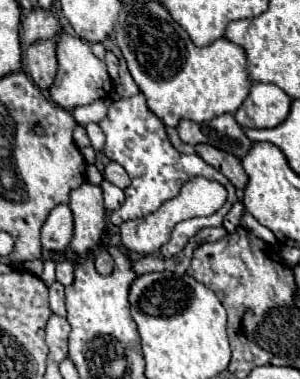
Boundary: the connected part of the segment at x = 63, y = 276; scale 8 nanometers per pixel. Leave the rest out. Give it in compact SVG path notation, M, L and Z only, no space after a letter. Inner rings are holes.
M59 261L55 263L55 275L57 275L57 281L61 285L71 285L73 283L73 265L67 263L67 261Z

